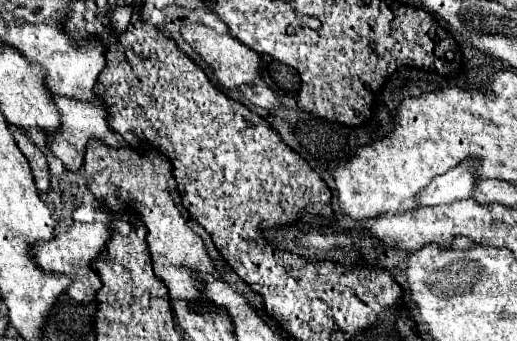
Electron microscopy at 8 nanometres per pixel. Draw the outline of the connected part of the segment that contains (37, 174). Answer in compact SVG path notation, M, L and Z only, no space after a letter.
M16 132L16 144L32 168L32 176L34 176L34 184L36 184L38 192L46 192L50 186L50 172L48 172L44 154L28 140L28 136L24 132Z

